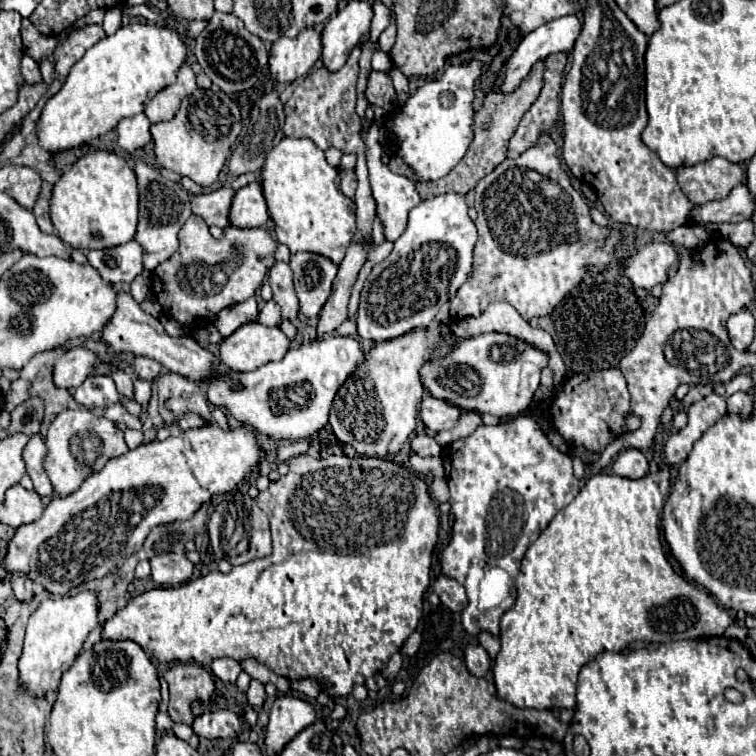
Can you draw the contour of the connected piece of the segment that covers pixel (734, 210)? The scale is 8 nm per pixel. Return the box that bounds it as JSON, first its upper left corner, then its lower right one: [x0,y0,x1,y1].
[691,185,755,225]

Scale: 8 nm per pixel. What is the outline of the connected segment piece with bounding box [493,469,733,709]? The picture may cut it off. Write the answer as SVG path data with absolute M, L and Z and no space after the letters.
M663 469L659 473L649 473L643 479L625 479L613 473L597 473L587 479L587 483L581 487L579 495L563 507L543 529L539 539L527 549L523 561L521 561L521 573L515 581L517 587L517 601L511 611L507 611L501 617L501 649L493 661L493 681L499 697L505 701L511 701L515 707L531 707L531 709L573 709L575 707L575 689L577 689L577 675L581 667L591 661L597 653L601 651L621 651L633 641L649 641L649 643L669 643L669 641L681 641L681 639L701 639L701 637L715 637L723 635L725 627L733 623L729 613L717 605L717 601L701 587L691 585L683 575L675 573L671 563L667 561L663 553L663 545L659 541L659 521L661 521L661 511L669 495L669 469Z

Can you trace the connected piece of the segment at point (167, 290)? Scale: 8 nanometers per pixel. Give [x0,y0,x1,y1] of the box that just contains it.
[153,215,275,329]

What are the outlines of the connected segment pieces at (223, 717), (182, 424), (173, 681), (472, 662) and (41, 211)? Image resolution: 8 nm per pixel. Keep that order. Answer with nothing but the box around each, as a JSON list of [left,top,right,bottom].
[[193,709,241,739],[177,413,205,429],[165,663,215,725],[465,643,491,677],[33,197,55,233]]

